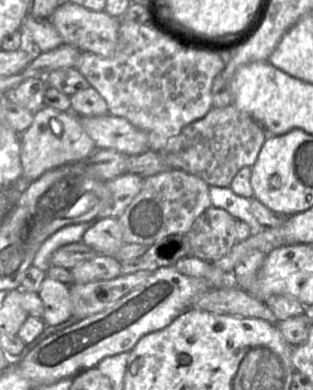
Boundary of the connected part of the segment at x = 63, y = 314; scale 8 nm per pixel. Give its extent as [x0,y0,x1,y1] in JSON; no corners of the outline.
[38,276,72,326]

